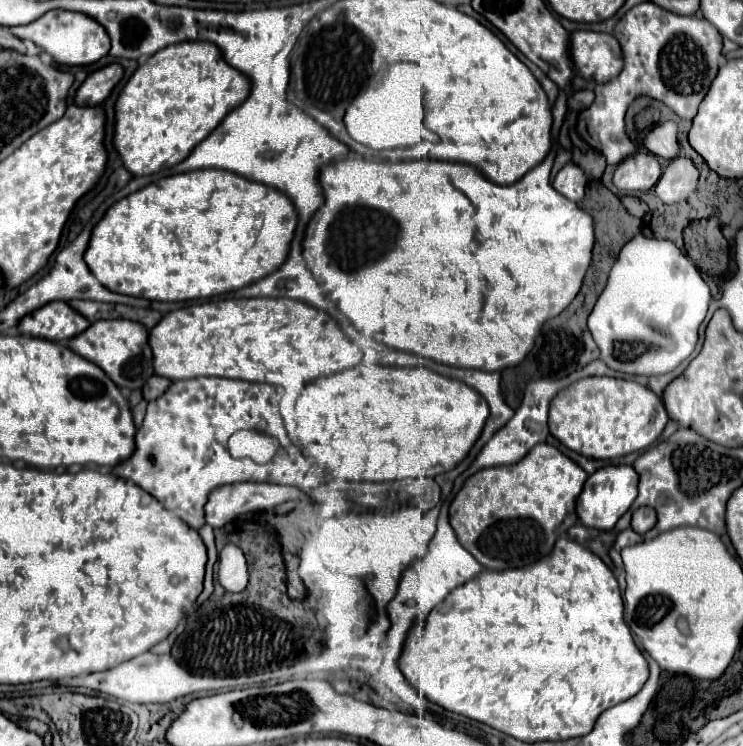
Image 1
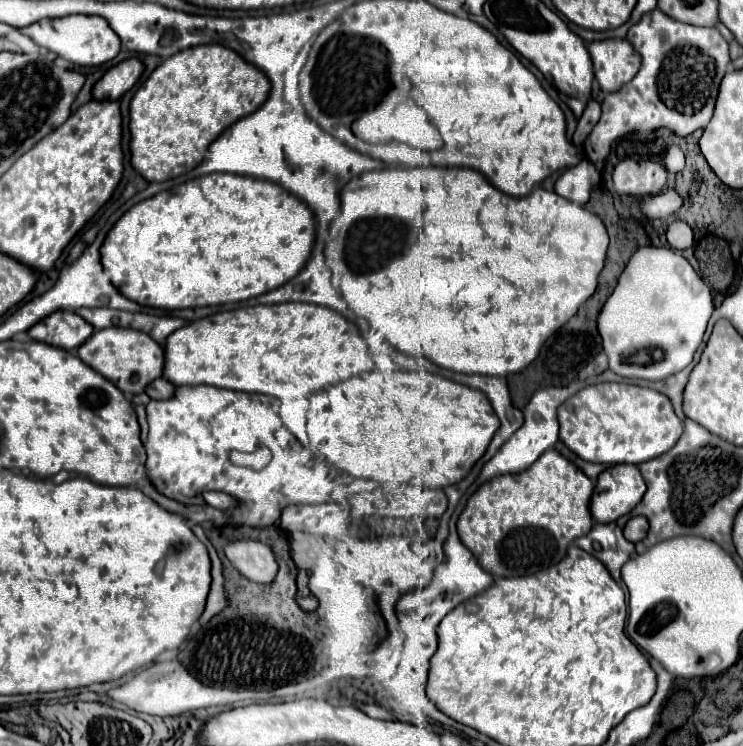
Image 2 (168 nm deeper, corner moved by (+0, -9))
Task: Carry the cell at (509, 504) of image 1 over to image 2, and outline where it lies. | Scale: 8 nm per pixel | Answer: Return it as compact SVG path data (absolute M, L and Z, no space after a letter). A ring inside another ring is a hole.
M548 450L532 468L512 476L496 476L470 496L458 518L460 540L496 578L536 574L558 564L566 556L568 544L592 530L592 490L594 484L578 466L560 452Z

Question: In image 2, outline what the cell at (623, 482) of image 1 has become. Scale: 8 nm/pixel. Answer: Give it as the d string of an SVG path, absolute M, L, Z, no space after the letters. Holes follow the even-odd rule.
M610 466L598 476L592 496L592 516L596 522L614 522L628 514L644 496L646 482L638 466Z

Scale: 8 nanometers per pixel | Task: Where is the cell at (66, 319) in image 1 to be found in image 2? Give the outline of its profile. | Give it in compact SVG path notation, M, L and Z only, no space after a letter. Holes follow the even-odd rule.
M58 310L48 318L40 320L36 326L32 326L28 330L28 336L32 340L46 342L56 348L72 350L82 346L92 332L94 332L94 326L84 318L80 318L76 312Z

